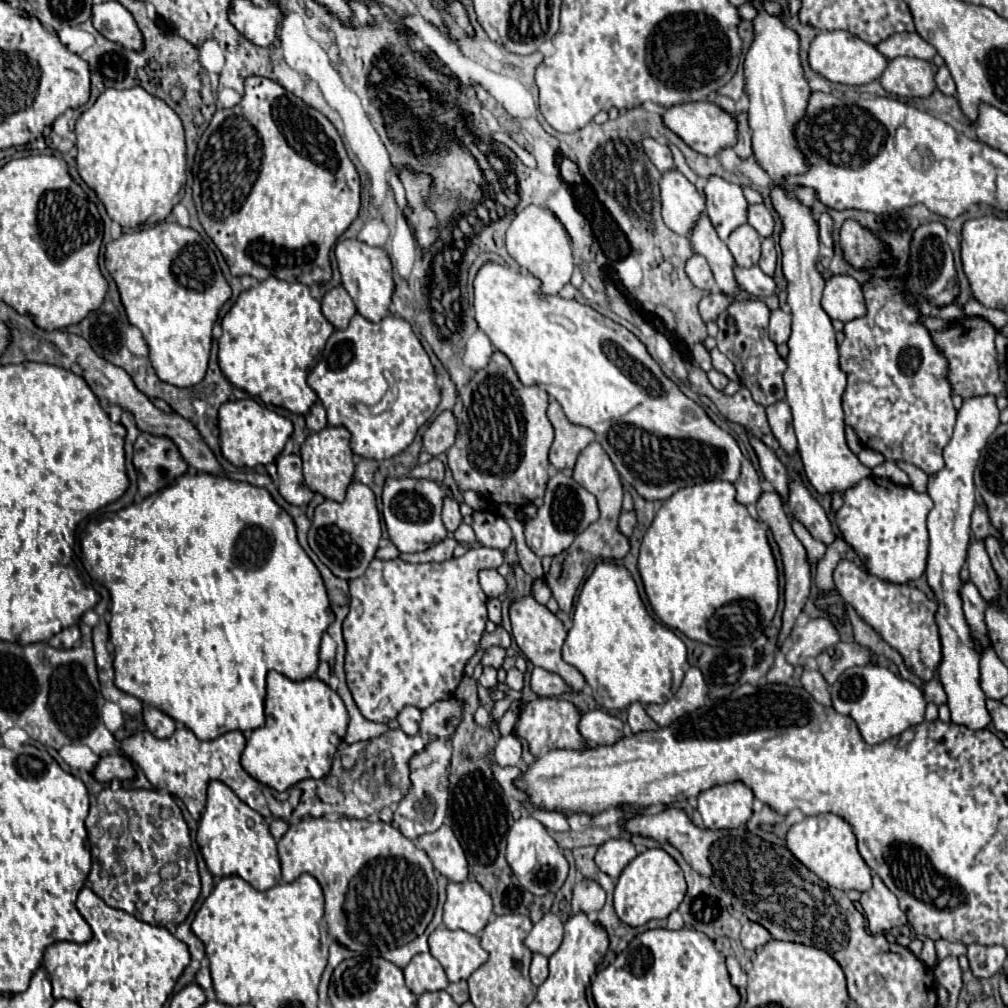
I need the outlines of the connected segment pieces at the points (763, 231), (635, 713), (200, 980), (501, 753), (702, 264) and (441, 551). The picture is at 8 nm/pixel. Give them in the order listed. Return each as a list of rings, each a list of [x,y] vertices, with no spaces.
[[[751,204],[747,208],[747,222],[759,232],[761,238],[767,238],[773,234],[775,228],[775,220],[771,216],[771,212],[767,210],[765,204]]]
[[[631,704],[629,706],[629,718],[627,718],[631,730],[637,734],[637,732],[643,732],[643,730],[657,730],[659,726],[647,716],[645,708],[641,704]]]
[[[203,958],[201,962],[201,968],[197,970],[195,974],[195,982],[205,990],[205,996],[207,1000],[213,1000],[215,998],[215,992],[213,992],[213,984],[211,984],[211,976],[209,976],[209,962],[207,958]]]
[[[509,734],[505,738],[499,738],[497,746],[495,746],[495,762],[499,766],[517,766],[517,762],[521,760],[521,742],[517,736]]]
[[[693,254],[685,264],[685,274],[697,288],[709,292],[715,290],[715,278],[711,276],[711,268],[707,268],[707,260],[703,260],[703,256]]]
[[[447,537],[441,540],[439,544],[431,546],[425,552],[417,552],[417,554],[401,554],[399,558],[405,562],[443,562],[449,560],[453,556],[453,548],[457,546],[455,538]]]

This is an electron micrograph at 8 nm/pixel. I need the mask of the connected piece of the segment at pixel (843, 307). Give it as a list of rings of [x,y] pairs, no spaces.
[[[833,276],[825,284],[823,310],[831,320],[851,322],[867,314],[863,290],[851,276]]]

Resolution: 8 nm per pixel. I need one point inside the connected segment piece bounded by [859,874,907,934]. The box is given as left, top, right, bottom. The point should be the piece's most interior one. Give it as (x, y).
(882, 912)

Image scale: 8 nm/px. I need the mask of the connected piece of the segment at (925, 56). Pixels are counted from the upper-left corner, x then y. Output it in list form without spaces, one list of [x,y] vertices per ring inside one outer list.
[[[897,32],[885,40],[881,40],[875,46],[885,58],[897,58],[897,56],[913,56],[921,60],[933,60],[937,54],[935,48],[931,48],[929,42],[925,42],[917,32]]]

